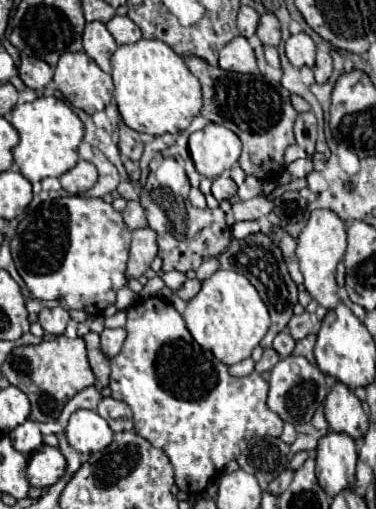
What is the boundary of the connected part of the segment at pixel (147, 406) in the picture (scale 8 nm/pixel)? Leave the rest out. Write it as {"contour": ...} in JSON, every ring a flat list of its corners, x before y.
{"contour":[[140,299,126,311,126,315,128,321,124,329,128,335,124,339,122,351,110,359,112,397,124,401,132,409,136,433,168,455,174,467,176,485,182,493,202,493,210,483,214,483,220,477,224,465,240,455,240,451,254,435,280,437,284,421,266,405,268,383,256,371,240,379,232,377,228,373,228,367,222,361,218,361,212,353,208,359,200,345,192,339,190,331,186,329,182,315,172,307,168,299]]}

